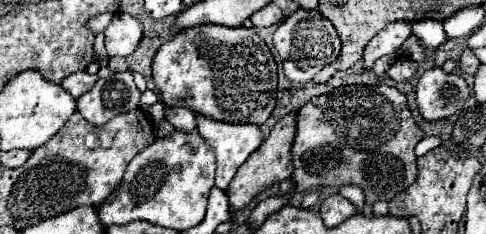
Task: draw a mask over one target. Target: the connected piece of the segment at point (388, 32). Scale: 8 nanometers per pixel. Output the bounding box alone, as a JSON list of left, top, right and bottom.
[363,23,411,71]

